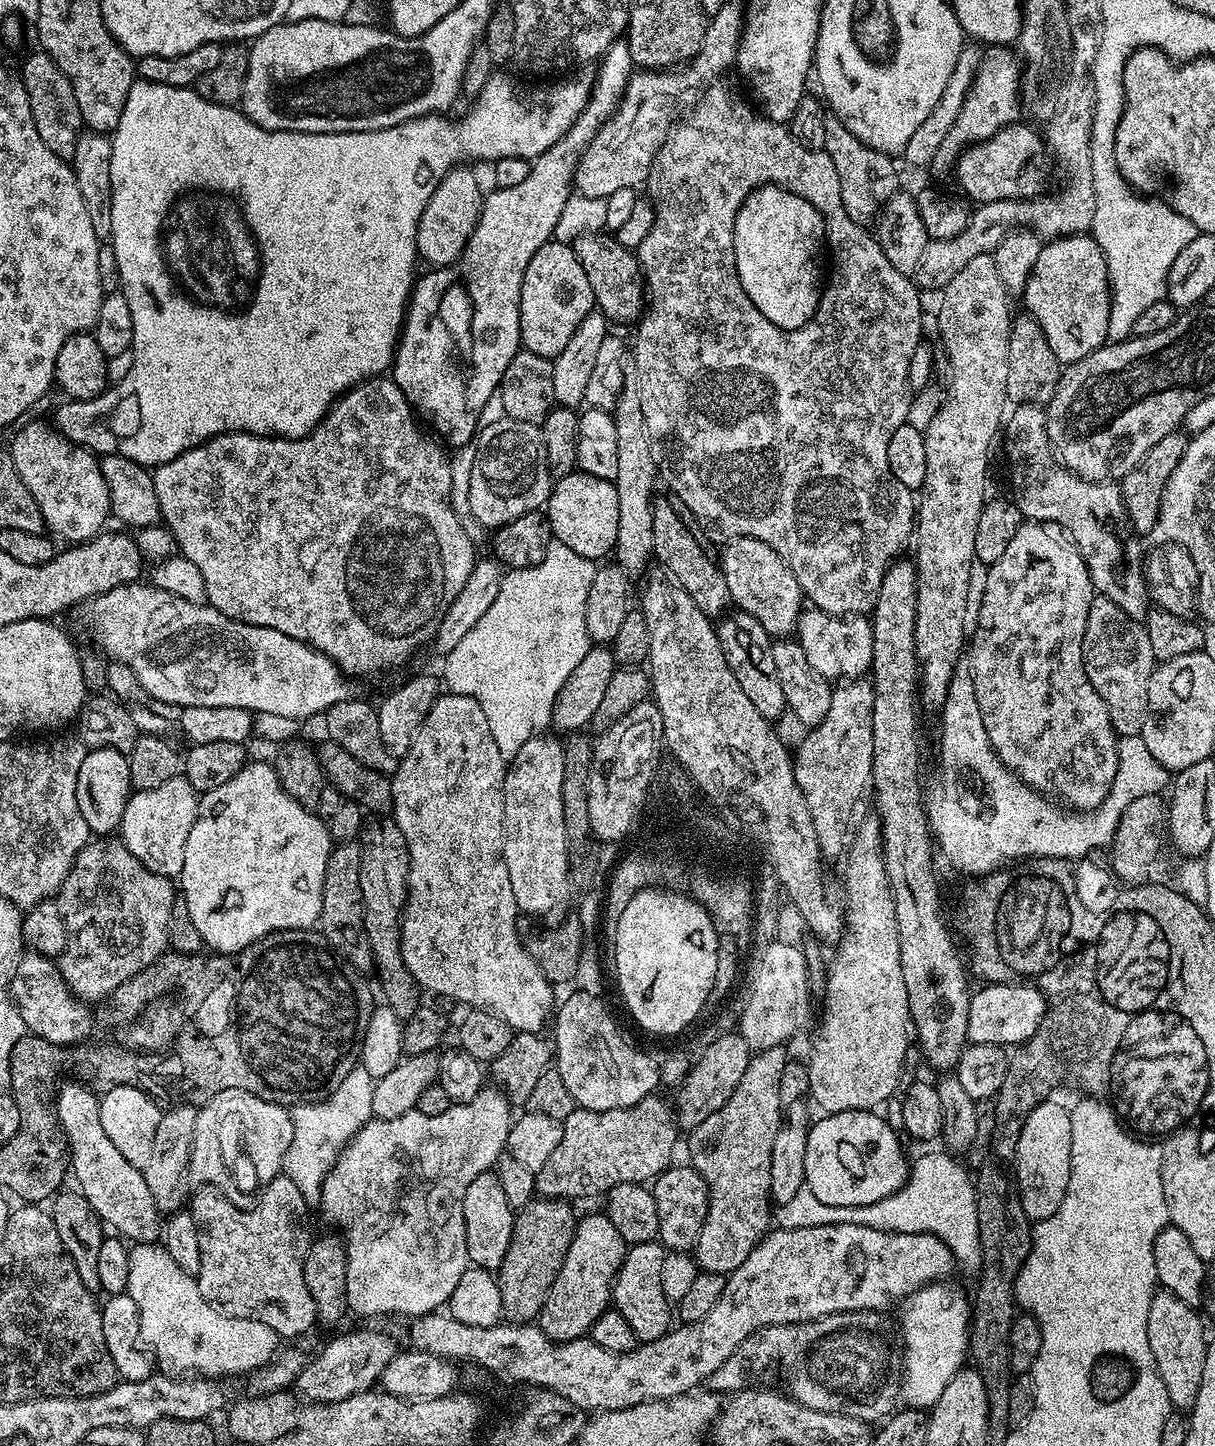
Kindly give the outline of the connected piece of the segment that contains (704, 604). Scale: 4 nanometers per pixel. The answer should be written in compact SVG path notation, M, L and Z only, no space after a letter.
M657 499L652 505L654 514L652 555L657 561L660 559L664 563L665 570L669 572L667 575L682 590L690 594L699 610L709 618L723 617L732 604L730 586L726 586L726 578L720 573L719 563L713 557L712 560L708 557L708 552L700 545L699 538L684 525L683 518L676 513L677 505L671 499L668 500Z

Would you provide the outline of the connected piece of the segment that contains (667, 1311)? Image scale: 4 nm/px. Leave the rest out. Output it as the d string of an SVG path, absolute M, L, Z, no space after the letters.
M656 1240L631 1245L612 1286L615 1311L620 1312L626 1322L630 1322L636 1332L636 1339L640 1342L662 1338L674 1324L673 1305L662 1290L662 1262L665 1255L664 1245Z

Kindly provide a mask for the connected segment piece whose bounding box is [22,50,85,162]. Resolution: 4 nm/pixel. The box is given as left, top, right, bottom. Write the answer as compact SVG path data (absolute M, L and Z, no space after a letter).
M36 50L36 53L24 64L22 79L26 86L26 94L30 98L30 110L34 114L34 126L38 126L38 134L42 142L58 154L58 158L72 162L76 158L76 147L85 131L84 119L78 110L78 98L74 98L74 86L70 86L70 78L62 74L62 70L48 57L47 52Z

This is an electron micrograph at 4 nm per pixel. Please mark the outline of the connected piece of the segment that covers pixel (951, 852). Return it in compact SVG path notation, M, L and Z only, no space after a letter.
M957 671L950 682L946 702L940 716L940 789L926 804L930 831L935 843L944 851L944 856L960 872L975 878L994 873L1001 866L1014 862L1019 853L1031 853L1036 858L1084 858L1091 848L1111 845L1116 838L1116 828L1126 807L1146 794L1158 794L1169 787L1171 773L1161 766L1138 736L1123 736L1117 741L1119 756L1111 790L1102 803L1093 810L1087 810L1082 817L1060 816L1055 809L1049 809L1044 800L1034 796L1016 783L1014 774L996 757L986 738L986 726L982 726L982 710L978 710L978 698L974 694L974 682L967 671Z

